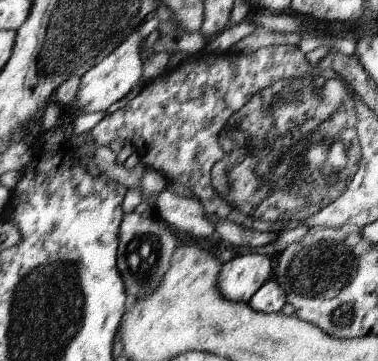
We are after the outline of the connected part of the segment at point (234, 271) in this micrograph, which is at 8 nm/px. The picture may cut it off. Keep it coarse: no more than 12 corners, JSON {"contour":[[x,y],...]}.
{"contour":[[247,253],[223,264],[218,287],[249,303],[271,279],[268,255]]}

